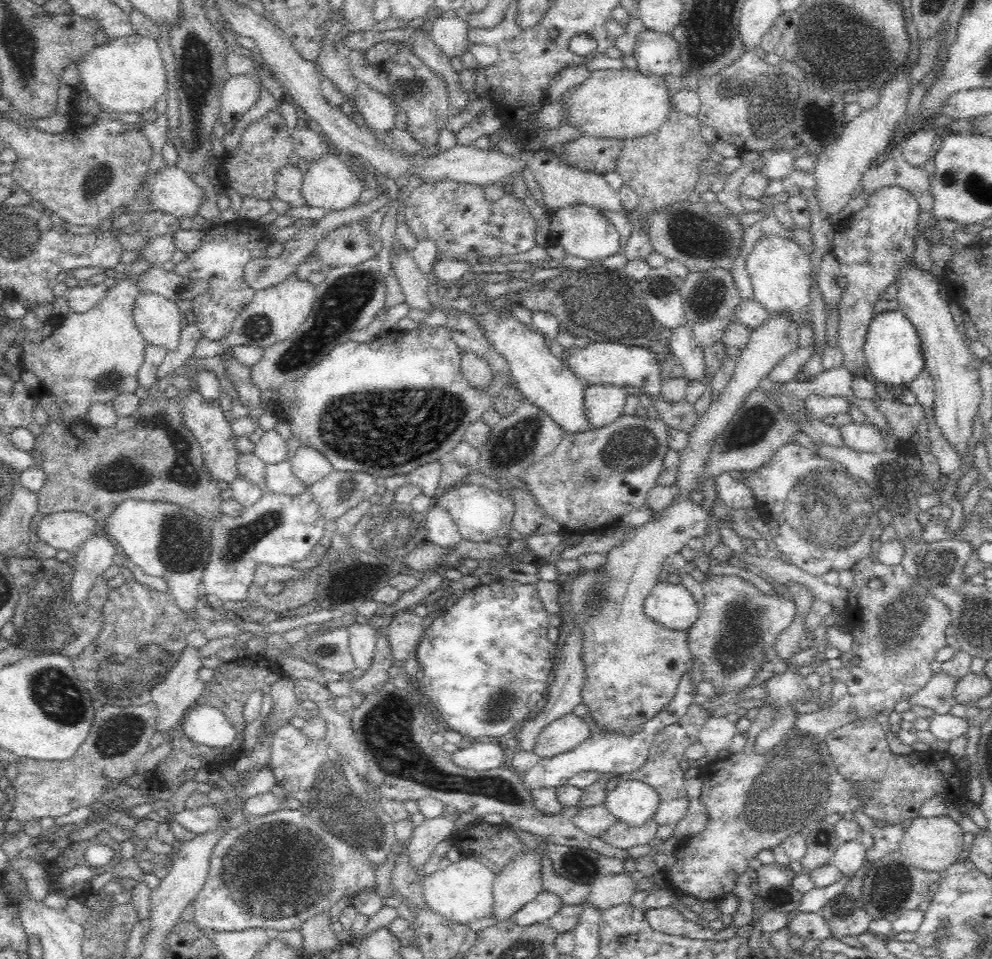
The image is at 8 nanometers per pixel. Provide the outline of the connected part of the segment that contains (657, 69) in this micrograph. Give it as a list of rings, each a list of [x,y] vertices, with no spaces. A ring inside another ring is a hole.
[[[645,30],[641,32],[635,40],[633,50],[634,58],[636,59],[636,68],[648,76],[666,76],[672,72],[672,66],[676,61],[679,61],[679,44],[668,34]]]

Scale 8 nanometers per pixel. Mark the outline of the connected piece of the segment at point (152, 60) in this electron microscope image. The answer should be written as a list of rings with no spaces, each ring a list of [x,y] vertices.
[[[133,33],[128,36],[108,40],[102,45],[94,46],[91,50],[88,50],[88,52],[84,52],[84,54],[82,54],[82,56],[80,56],[76,62],[79,60],[81,61],[79,64],[79,75],[81,76],[79,82],[83,82],[83,85],[85,86],[85,94],[87,94],[88,98],[92,98],[96,104],[103,108],[104,112],[108,111],[119,112],[121,114],[140,114],[140,112],[144,112],[144,110],[156,108],[156,104],[158,104],[162,98],[166,100],[166,94],[168,92],[168,78],[166,77],[166,68],[164,67],[164,62],[162,61],[162,56],[160,55],[160,48],[158,47],[156,41],[151,37]]]

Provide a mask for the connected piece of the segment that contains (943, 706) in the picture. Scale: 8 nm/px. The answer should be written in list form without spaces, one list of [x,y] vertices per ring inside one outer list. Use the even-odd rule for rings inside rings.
[[[935,673],[930,682],[908,700],[910,707],[922,706],[940,715],[949,714],[956,704],[954,692],[958,681],[955,676]]]

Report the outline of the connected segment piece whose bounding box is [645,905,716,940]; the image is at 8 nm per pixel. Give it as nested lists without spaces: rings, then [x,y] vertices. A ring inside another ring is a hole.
[[[672,905],[646,909],[646,918],[652,928],[670,936],[691,938],[692,940],[713,940],[716,931],[686,919]]]

